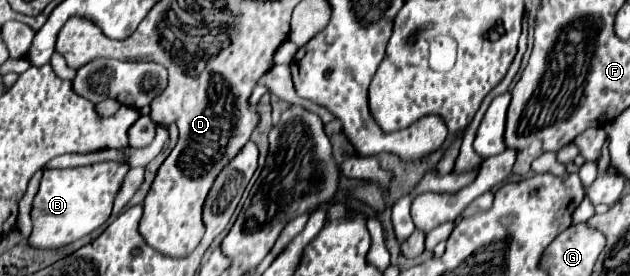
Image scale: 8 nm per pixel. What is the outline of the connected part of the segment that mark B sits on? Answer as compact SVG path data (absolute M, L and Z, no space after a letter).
M101 161L73 169L43 169L41 187L31 209L33 231L29 235L29 245L37 249L57 249L101 227L111 215L115 195L127 171L129 165L119 161Z

